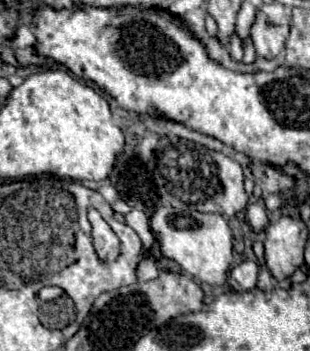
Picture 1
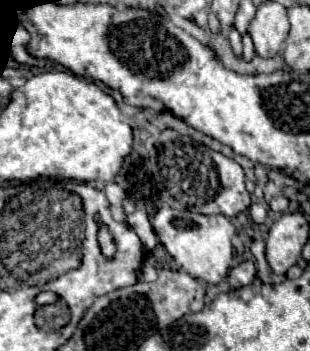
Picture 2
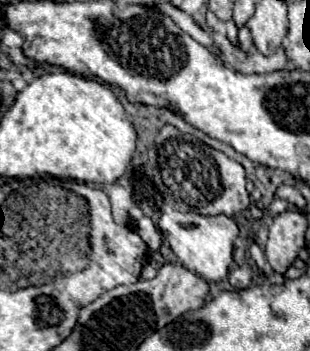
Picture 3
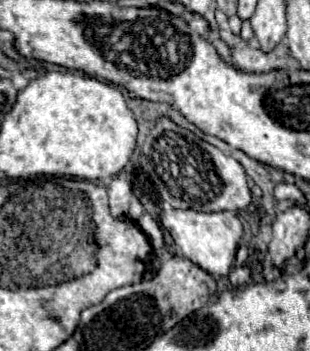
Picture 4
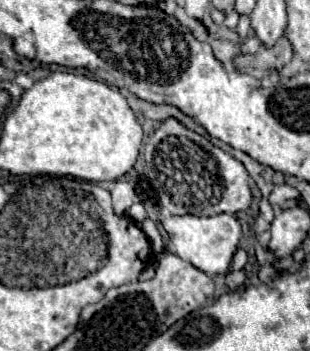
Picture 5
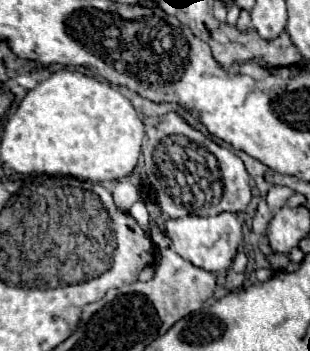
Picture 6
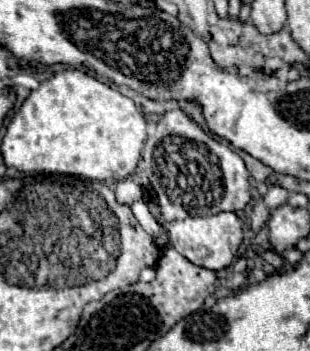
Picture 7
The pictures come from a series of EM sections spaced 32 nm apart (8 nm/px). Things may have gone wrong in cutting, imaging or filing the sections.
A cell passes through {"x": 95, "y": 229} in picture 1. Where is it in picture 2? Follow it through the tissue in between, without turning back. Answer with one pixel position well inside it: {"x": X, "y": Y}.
{"x": 108, "y": 245}

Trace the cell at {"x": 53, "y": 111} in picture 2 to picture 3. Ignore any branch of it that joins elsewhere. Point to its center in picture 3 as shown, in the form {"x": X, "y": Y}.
{"x": 60, "y": 127}

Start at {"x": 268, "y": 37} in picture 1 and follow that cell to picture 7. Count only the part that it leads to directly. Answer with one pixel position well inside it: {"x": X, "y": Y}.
{"x": 269, "y": 15}

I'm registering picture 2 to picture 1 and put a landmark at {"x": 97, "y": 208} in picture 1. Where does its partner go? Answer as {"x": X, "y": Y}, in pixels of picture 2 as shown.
{"x": 99, "y": 209}

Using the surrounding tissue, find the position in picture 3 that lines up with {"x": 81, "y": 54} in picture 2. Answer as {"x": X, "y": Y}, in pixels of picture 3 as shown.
{"x": 81, "y": 54}

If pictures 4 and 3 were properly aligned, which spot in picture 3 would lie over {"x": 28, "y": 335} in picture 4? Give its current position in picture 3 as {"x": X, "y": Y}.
{"x": 25, "y": 337}

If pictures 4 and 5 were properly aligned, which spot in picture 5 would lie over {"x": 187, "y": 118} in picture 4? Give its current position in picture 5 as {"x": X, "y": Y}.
{"x": 192, "y": 122}

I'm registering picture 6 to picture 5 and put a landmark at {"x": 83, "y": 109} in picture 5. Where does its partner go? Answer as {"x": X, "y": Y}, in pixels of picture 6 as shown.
{"x": 83, "y": 109}

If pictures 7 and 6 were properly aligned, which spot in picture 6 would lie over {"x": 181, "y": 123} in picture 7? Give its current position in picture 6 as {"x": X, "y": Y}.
{"x": 181, "y": 123}

